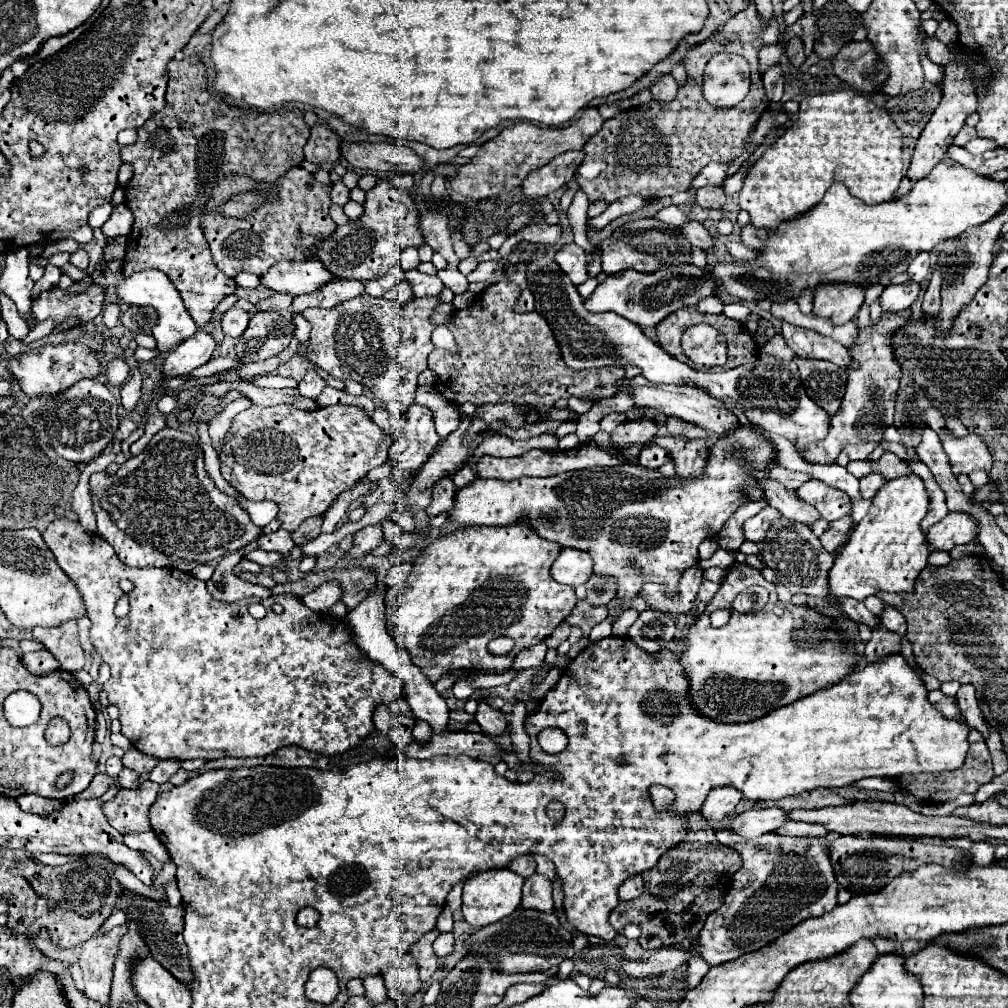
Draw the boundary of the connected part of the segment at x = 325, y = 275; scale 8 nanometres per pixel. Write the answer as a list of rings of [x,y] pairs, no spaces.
[[[304,260],[304,262],[278,262],[274,268],[264,274],[262,284],[276,292],[290,292],[294,296],[314,292],[328,284],[328,280],[336,280],[320,260]]]

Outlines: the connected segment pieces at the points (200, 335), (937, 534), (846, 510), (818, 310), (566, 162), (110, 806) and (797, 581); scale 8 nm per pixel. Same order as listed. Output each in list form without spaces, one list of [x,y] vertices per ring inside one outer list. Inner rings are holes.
[[[198,330],[192,338],[178,344],[168,356],[164,358],[164,370],[168,376],[180,376],[190,374],[194,368],[206,364],[212,358],[212,352],[216,348],[216,340],[212,332]]]
[[[948,512],[928,532],[928,544],[938,550],[952,550],[958,544],[968,544],[976,538],[976,522],[968,512]]]
[[[808,480],[806,484],[802,484],[796,490],[796,496],[800,496],[800,500],[816,506],[820,516],[830,522],[838,520],[840,516],[850,514],[850,510],[852,510],[848,494],[844,494],[842,490],[836,490],[820,480]]]
[[[820,284],[814,294],[812,314],[828,318],[832,324],[846,324],[856,318],[864,302],[864,290],[854,284]]]
[[[570,150],[556,156],[556,160],[550,160],[544,168],[538,168],[536,172],[530,172],[526,176],[526,180],[522,182],[524,194],[530,200],[536,200],[566,186],[576,176],[576,168],[580,166],[582,160],[584,160],[582,150]]]
[[[144,780],[136,790],[120,790],[106,806],[104,814],[118,832],[148,832],[152,830],[148,810],[158,796],[158,784]]]
[[[788,518],[774,520],[770,530],[796,530],[796,532],[768,532],[762,542],[762,560],[768,568],[776,572],[778,582],[782,582],[792,594],[808,594],[822,598],[826,602],[832,602],[832,594],[828,592],[828,572],[834,564],[834,554],[830,554],[820,540],[812,534],[812,530],[806,524],[792,522]]]

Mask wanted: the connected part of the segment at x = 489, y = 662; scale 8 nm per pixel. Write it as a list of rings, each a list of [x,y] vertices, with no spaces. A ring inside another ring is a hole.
[[[526,522],[508,526],[468,526],[446,534],[422,548],[406,582],[386,590],[390,630],[400,648],[408,648],[412,662],[422,668],[430,682],[436,682],[442,674],[450,674],[458,668],[500,674],[510,668],[520,650],[544,642],[578,602],[574,588],[558,584],[550,576],[550,566],[560,550],[560,544],[536,536]],[[498,636],[514,640],[514,648],[504,656],[492,656],[486,648],[488,642]]]

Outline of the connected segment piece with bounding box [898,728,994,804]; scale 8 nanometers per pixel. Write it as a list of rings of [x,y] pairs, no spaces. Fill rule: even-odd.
[[[970,728],[970,734],[968,734],[968,742],[970,742],[970,748],[968,748],[968,758],[964,760],[962,768],[956,768],[956,770],[950,770],[950,772],[940,772],[940,774],[910,774],[910,776],[900,776],[898,778],[898,786],[906,792],[910,792],[912,796],[924,800],[924,802],[934,802],[934,804],[944,804],[948,800],[954,800],[958,794],[962,792],[970,792],[974,794],[982,784],[990,782],[994,778],[994,772],[990,766],[990,752],[988,752],[988,746],[984,742],[984,736]]]

